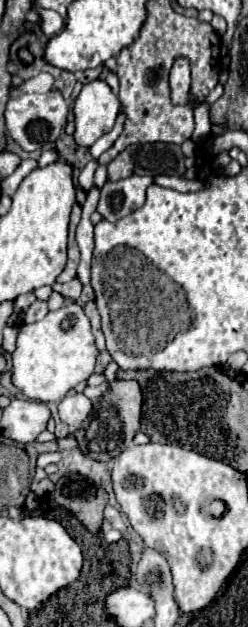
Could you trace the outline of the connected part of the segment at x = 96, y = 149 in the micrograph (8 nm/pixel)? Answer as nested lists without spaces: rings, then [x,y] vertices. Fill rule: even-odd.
[[[120,112],[112,131],[106,133],[106,135],[103,135],[89,148],[89,152],[94,159],[98,159],[100,155],[108,150],[116,141],[116,139],[120,136],[123,131],[125,119],[126,116],[122,112]]]

